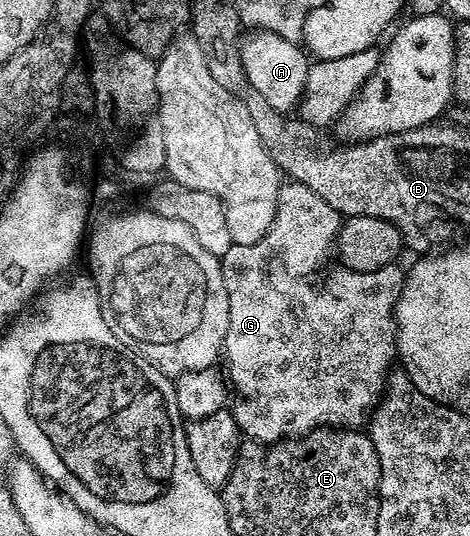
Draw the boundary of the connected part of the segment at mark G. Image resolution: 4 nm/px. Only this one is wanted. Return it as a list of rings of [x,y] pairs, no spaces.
[[[286,181],[278,188],[278,208],[276,217],[264,233],[260,241],[252,245],[233,244],[228,253],[224,253],[222,260],[222,272],[224,273],[224,285],[228,289],[228,333],[224,348],[224,363],[230,366],[229,382],[238,390],[238,400],[232,403],[232,414],[239,432],[247,440],[269,445],[279,440],[281,435],[289,435],[290,432],[306,431],[317,423],[326,422],[357,422],[366,412],[366,408],[374,401],[375,396],[385,392],[388,376],[391,374],[390,366],[396,363],[398,354],[398,325],[394,322],[394,310],[398,305],[398,299],[402,296],[404,282],[403,268],[391,265],[381,271],[353,271],[345,263],[336,258],[336,244],[338,232],[342,229],[343,216],[338,214],[324,197],[316,197],[308,185]]]

